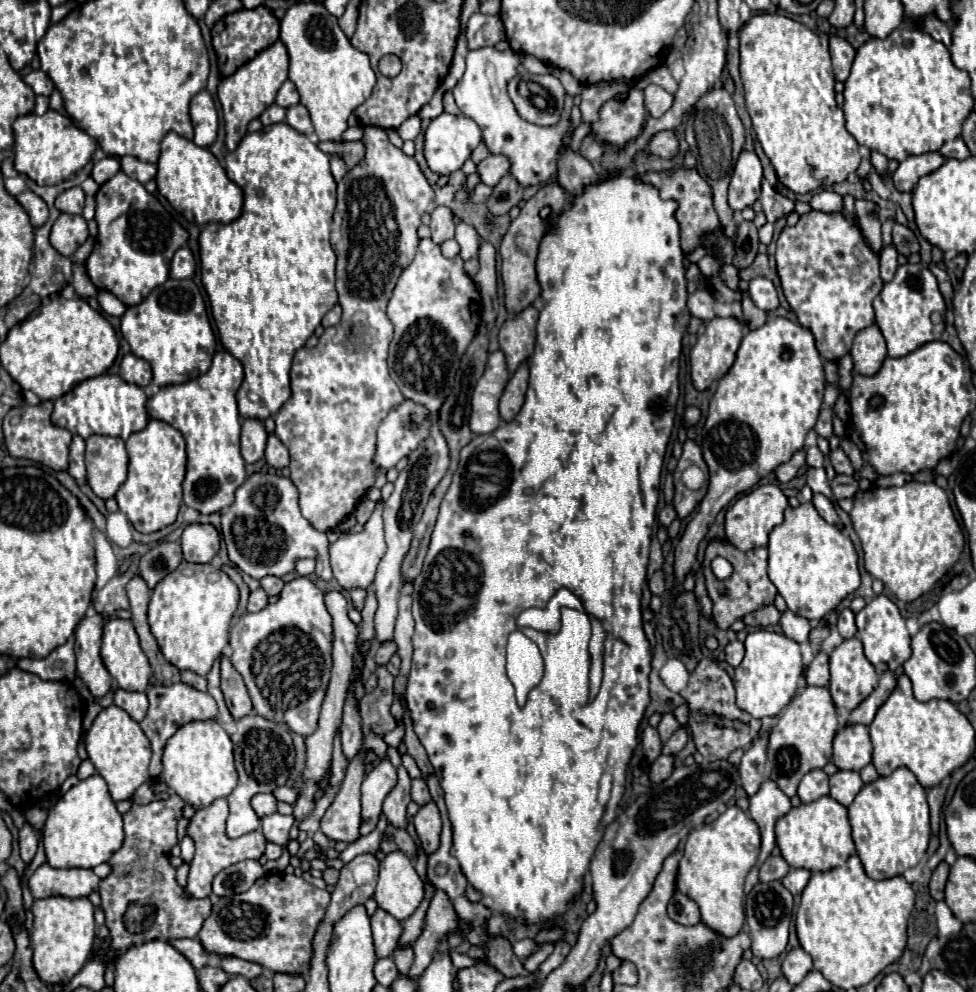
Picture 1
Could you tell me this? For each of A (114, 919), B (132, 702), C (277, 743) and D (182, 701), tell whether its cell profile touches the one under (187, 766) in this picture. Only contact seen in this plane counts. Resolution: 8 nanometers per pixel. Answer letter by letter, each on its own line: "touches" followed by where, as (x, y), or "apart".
A: touches (179, 797)
B: apart
C: touches (234, 764)
D: touches (174, 733)

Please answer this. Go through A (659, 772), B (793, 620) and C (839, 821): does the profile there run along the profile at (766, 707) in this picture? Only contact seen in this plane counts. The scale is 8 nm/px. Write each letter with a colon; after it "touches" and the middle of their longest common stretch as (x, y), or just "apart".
A: apart
B: touches (791, 638)
C: apart

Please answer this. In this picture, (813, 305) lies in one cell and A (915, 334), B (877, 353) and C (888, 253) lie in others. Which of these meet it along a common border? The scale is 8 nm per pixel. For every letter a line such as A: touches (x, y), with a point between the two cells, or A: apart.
A: touches (872, 303)
B: touches (857, 333)
C: touches (879, 269)

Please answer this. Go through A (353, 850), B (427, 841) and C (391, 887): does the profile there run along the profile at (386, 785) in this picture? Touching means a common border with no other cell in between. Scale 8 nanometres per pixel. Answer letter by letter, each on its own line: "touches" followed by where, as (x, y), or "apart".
A: touches (375, 826)
B: apart
C: apart

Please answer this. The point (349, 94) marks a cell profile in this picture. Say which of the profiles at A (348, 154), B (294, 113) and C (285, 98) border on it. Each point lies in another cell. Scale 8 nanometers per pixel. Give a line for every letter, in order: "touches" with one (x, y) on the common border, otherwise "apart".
A: touches (329, 141)
B: touches (309, 116)
C: touches (296, 88)

